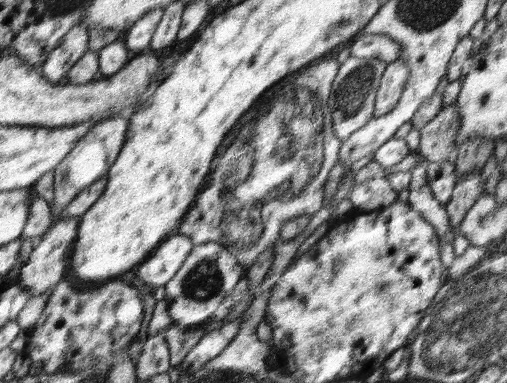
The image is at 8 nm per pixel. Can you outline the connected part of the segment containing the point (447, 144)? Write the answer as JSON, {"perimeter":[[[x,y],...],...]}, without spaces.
{"perimeter":[[[453,102],[443,107],[420,131],[417,151],[433,168],[435,163],[449,160],[459,127],[460,118]]]}

